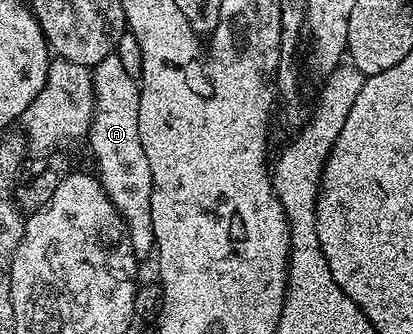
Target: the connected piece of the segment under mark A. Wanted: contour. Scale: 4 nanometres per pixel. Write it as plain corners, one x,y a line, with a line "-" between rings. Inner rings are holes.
114,55
101,59
101,63
93,66
91,78
95,114
91,120
89,142
95,165
99,168
97,176
127,225
136,258
143,261
154,248
155,236
152,229
152,172
140,143
138,126
142,88
136,77
125,72
121,59

